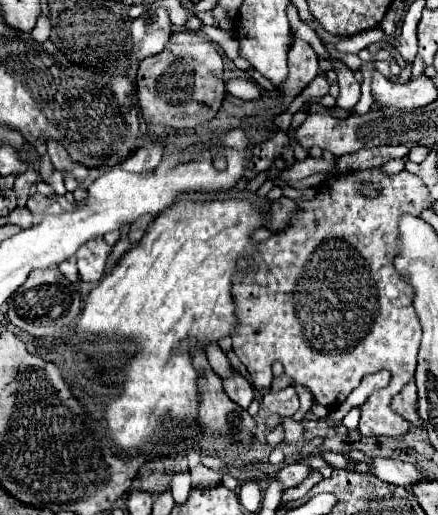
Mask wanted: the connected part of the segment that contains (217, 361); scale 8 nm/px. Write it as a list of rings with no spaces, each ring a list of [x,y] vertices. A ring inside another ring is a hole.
[[[210,343],[206,346],[206,355],[210,366],[223,380],[231,378],[231,363],[218,343]]]

